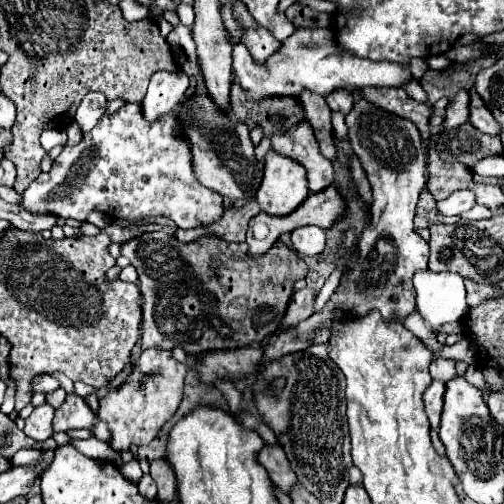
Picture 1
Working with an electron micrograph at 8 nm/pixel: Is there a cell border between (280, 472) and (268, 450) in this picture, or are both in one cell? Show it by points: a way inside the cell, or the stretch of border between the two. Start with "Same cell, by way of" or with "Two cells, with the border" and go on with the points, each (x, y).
Same cell, by way of (278, 470)

